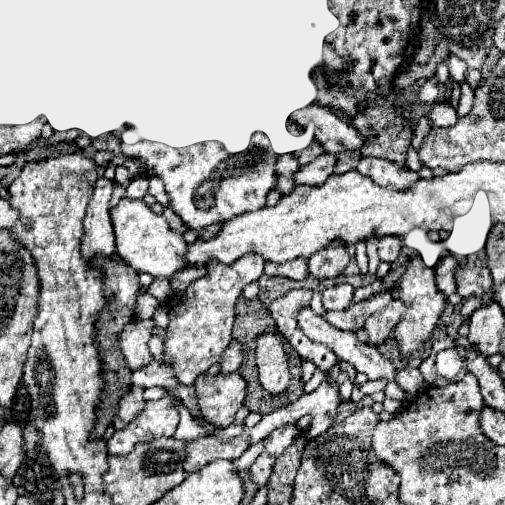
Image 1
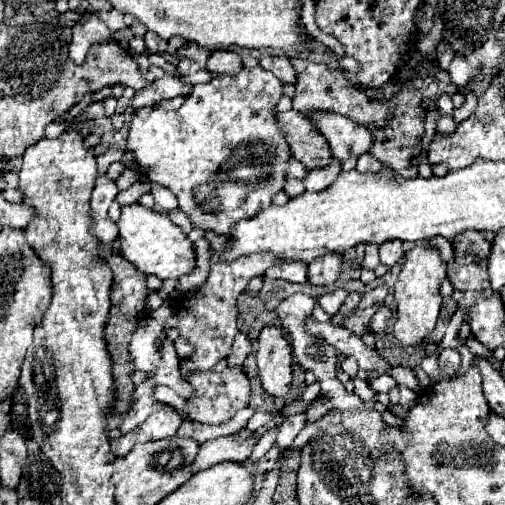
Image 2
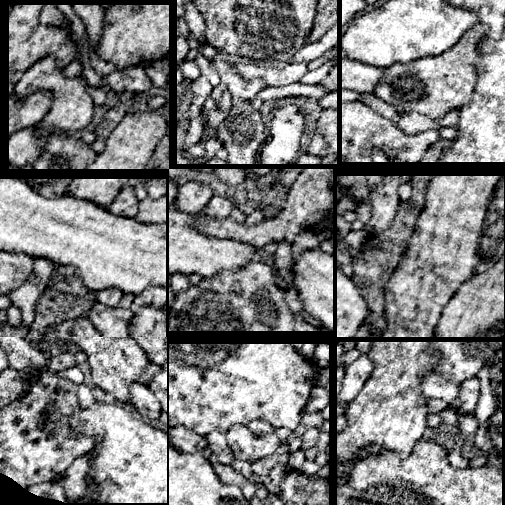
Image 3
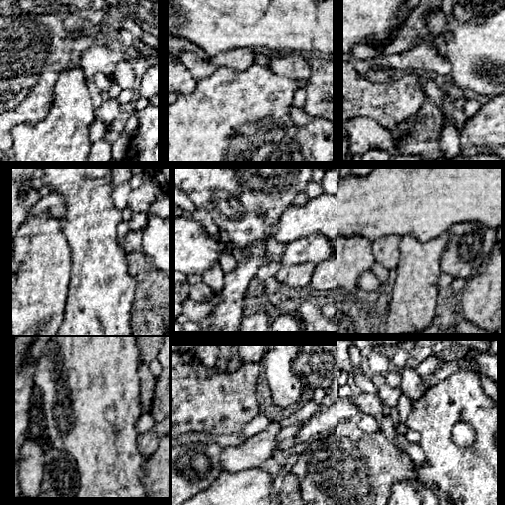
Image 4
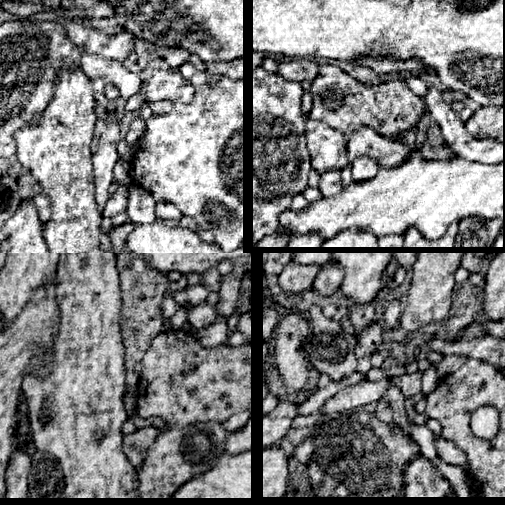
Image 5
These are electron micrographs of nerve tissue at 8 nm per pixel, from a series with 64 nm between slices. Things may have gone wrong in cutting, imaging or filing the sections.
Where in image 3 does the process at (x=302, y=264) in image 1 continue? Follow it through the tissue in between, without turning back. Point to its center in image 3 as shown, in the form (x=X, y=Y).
(x=219, y=207)

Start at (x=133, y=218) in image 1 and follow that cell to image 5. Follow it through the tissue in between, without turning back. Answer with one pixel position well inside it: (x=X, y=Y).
(x=161, y=252)

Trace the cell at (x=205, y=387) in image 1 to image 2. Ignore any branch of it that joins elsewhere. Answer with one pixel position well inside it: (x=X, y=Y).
(x=217, y=397)

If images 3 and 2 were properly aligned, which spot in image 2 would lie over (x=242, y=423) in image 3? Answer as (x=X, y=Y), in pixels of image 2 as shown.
(x=187, y=102)

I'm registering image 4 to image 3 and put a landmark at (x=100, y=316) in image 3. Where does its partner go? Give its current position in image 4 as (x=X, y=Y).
(x=374, y=133)

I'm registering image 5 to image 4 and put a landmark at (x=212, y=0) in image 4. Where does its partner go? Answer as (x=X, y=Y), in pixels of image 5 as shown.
(x=206, y=8)

